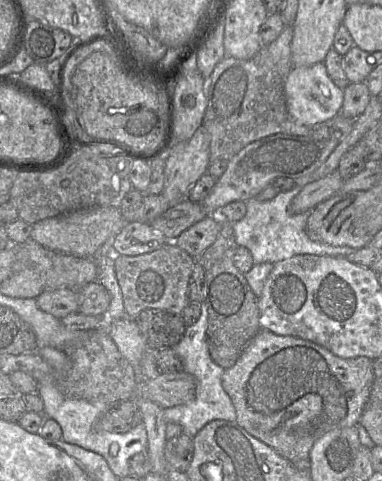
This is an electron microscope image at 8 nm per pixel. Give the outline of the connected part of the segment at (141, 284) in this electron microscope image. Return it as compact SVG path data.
M175 241L150 253L115 255L114 269L122 292L125 316L134 319L145 309L160 309L178 314L190 303L188 285L196 259L179 248Z

